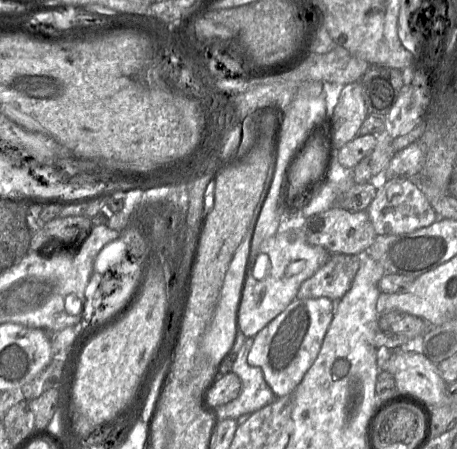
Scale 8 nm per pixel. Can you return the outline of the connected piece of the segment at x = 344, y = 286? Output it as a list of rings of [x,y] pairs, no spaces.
[[[331,254],[327,262],[301,284],[296,298],[340,300],[349,290],[359,264],[360,257],[357,255]]]

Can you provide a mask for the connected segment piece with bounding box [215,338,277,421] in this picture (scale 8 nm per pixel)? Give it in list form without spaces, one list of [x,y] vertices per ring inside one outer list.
[[[247,338],[236,355],[232,372],[241,380],[241,391],[236,399],[215,407],[219,421],[229,418],[237,420],[244,414],[252,414],[273,403],[277,398],[265,381],[262,370],[247,362],[253,342],[253,338]]]

